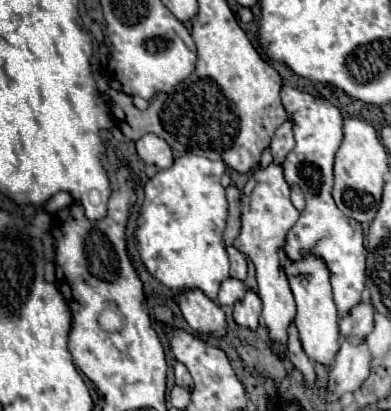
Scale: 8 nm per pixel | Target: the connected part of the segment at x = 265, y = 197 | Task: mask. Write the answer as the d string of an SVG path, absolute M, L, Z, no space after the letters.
M270 164L264 170L256 170L252 174L252 182L248 182L246 190L248 206L242 206L242 230L234 242L234 246L250 256L250 260L256 266L256 278L258 278L258 296L262 300L262 318L268 328L268 336L272 340L272 354L276 358L284 358L286 354L286 342L288 342L288 326L292 324L296 316L296 304L294 296L290 292L286 274L282 272L286 256L282 256L282 240L286 240L286 232L294 226L298 220L298 210L290 202L290 186L286 184L282 176L282 166Z

